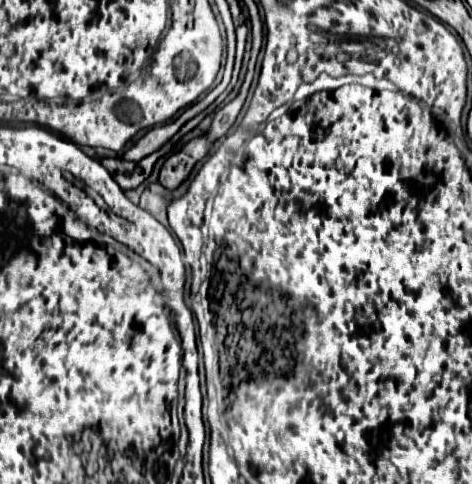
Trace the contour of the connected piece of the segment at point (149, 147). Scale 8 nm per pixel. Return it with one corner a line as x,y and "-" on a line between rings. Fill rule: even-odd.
198,101
196,105
188,107
178,119
174,119
174,121
170,121
170,123
166,123
166,125
158,125
158,127
150,129
132,149
128,149
128,151
124,153
124,159
138,163
140,159
144,159
144,157
148,157
150,153
158,151
166,141
172,139
174,133
178,133
178,129
180,129
186,121
190,121
192,117
196,117
204,107
208,107
208,103
206,103
206,101

